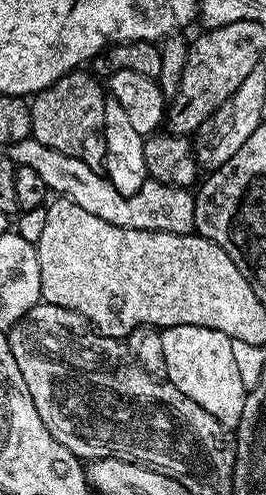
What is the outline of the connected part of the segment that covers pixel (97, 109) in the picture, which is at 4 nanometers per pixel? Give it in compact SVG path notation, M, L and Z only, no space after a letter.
M84 69L66 72L50 87L32 96L33 134L45 147L62 151L81 159L93 168L100 168L105 161L105 100L107 91L97 84L93 75Z

